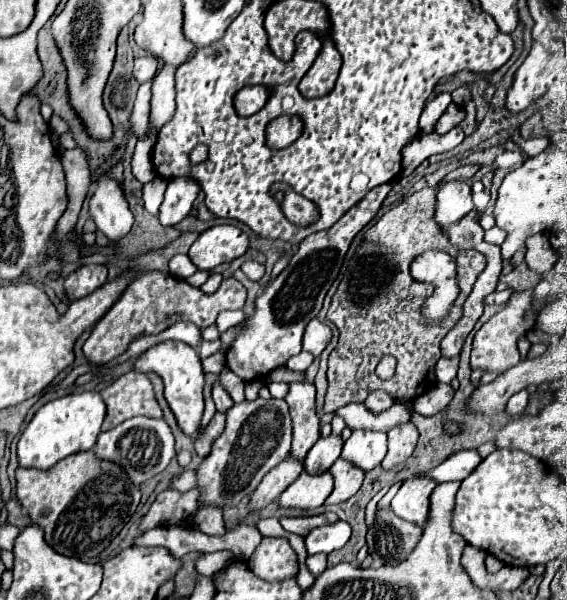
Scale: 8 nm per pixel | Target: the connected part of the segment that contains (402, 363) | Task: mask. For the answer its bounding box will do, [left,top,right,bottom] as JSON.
[324,188,486,412]

